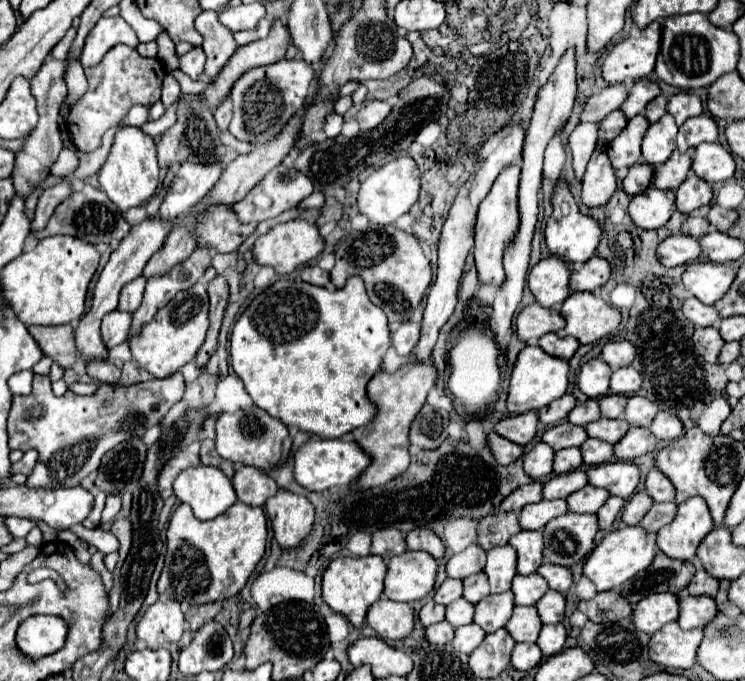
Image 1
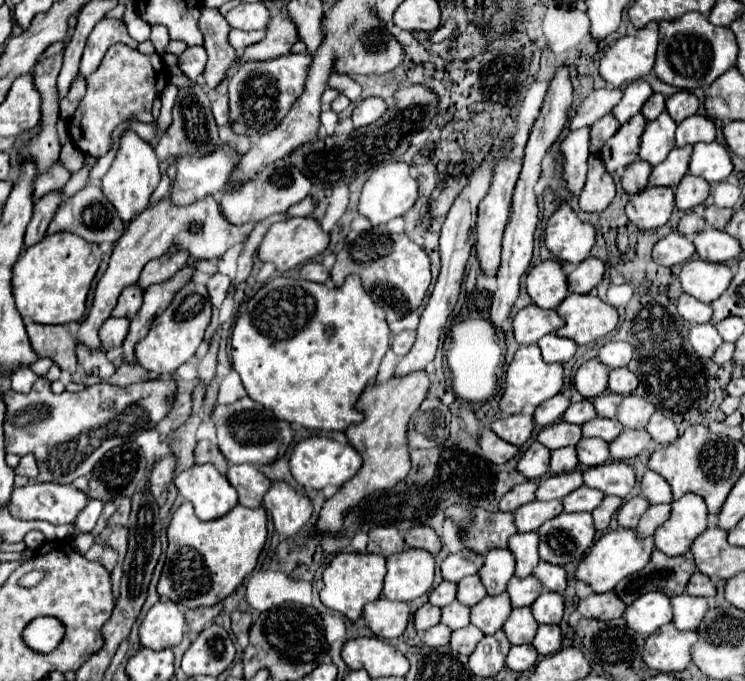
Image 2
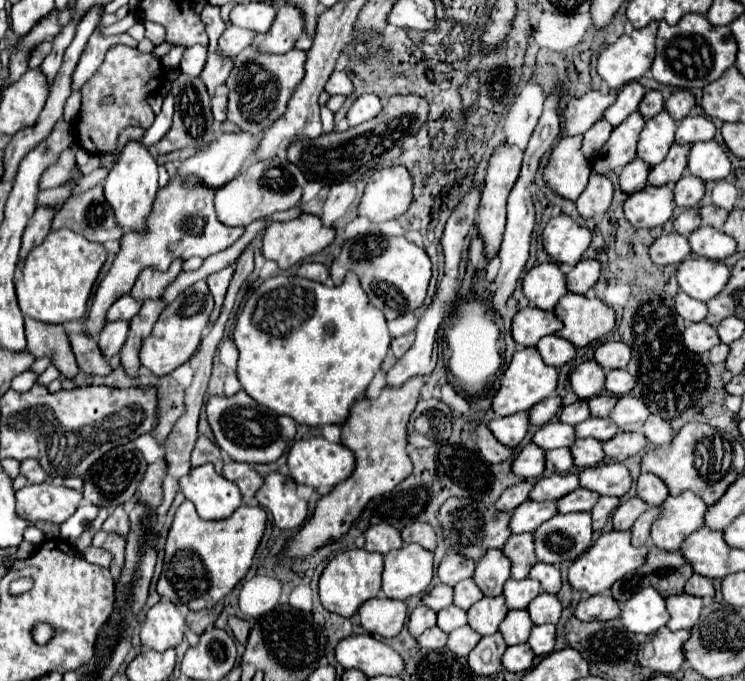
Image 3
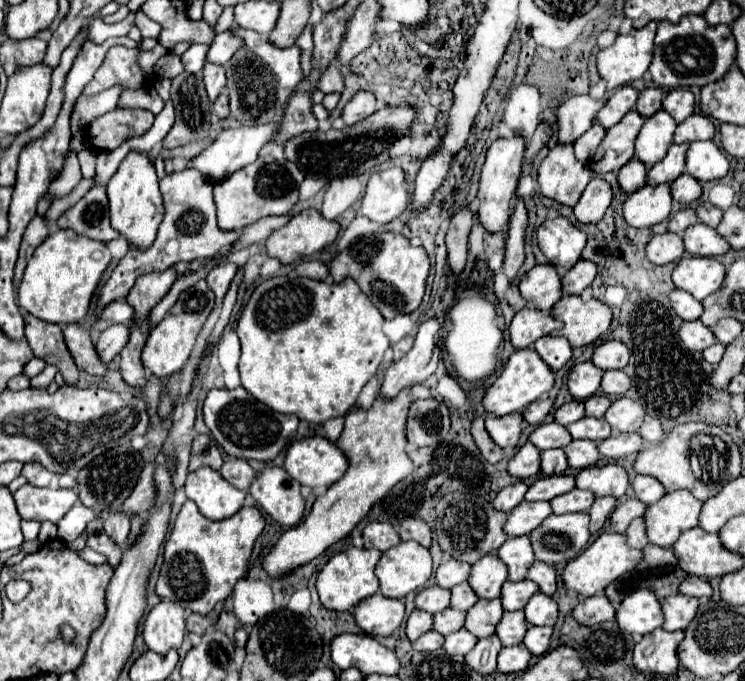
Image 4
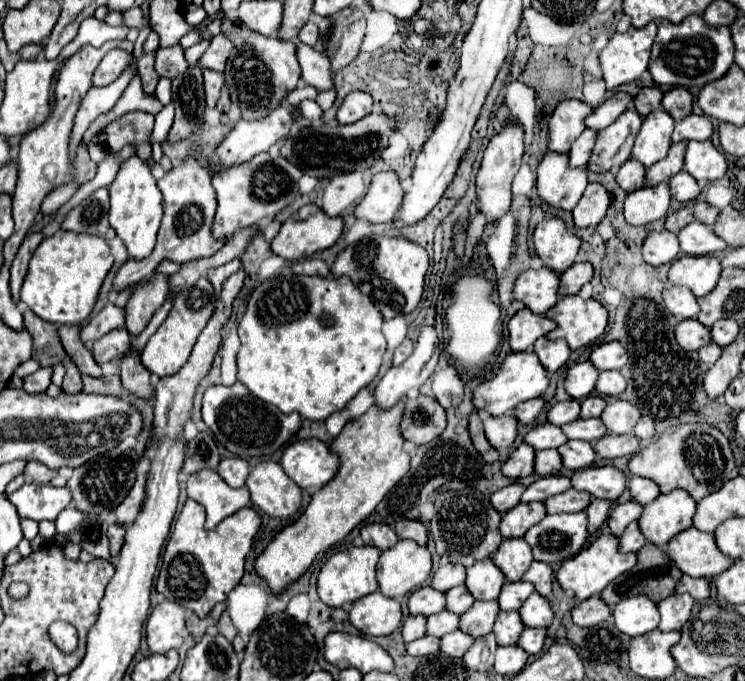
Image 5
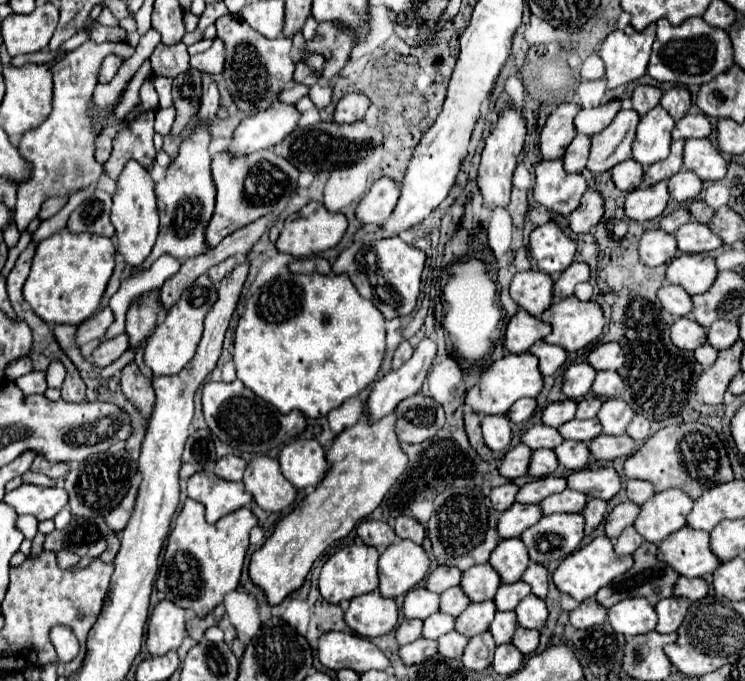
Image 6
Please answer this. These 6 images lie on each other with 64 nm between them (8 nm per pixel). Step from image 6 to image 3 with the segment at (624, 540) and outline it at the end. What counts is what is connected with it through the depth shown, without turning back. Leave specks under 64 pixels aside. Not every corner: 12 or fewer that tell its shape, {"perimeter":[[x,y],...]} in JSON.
{"perimeter":[[658,508],[644,512],[630,528],[632,544],[644,546],[650,540],[652,520]]}

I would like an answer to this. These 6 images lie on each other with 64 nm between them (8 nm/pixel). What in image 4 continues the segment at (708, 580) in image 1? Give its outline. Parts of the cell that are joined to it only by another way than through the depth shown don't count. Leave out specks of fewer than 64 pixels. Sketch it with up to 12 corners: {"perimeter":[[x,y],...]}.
{"perimeter":[[686,576],[678,588],[694,598],[710,598],[712,586],[706,578]]}

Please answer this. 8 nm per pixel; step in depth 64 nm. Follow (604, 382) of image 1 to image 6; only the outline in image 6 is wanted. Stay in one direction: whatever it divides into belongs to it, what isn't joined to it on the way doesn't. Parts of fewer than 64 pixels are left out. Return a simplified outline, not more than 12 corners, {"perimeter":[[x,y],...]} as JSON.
{"perimeter":[[576,362],[564,374],[562,392],[580,400],[590,392],[596,370]]}

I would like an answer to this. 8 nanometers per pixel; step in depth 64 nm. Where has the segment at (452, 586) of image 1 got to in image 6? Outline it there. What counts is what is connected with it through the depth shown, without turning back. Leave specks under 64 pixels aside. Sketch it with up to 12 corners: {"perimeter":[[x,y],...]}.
{"perimeter":[[418,586],[406,594],[404,618],[426,620],[438,610],[438,594]]}

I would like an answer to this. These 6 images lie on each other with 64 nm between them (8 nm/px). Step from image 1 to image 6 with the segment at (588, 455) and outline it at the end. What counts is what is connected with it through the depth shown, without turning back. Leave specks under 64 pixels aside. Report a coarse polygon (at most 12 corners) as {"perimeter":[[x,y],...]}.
{"perimeter":[[564,440],[556,446],[558,462],[568,470],[586,468],[590,452],[584,442]]}

